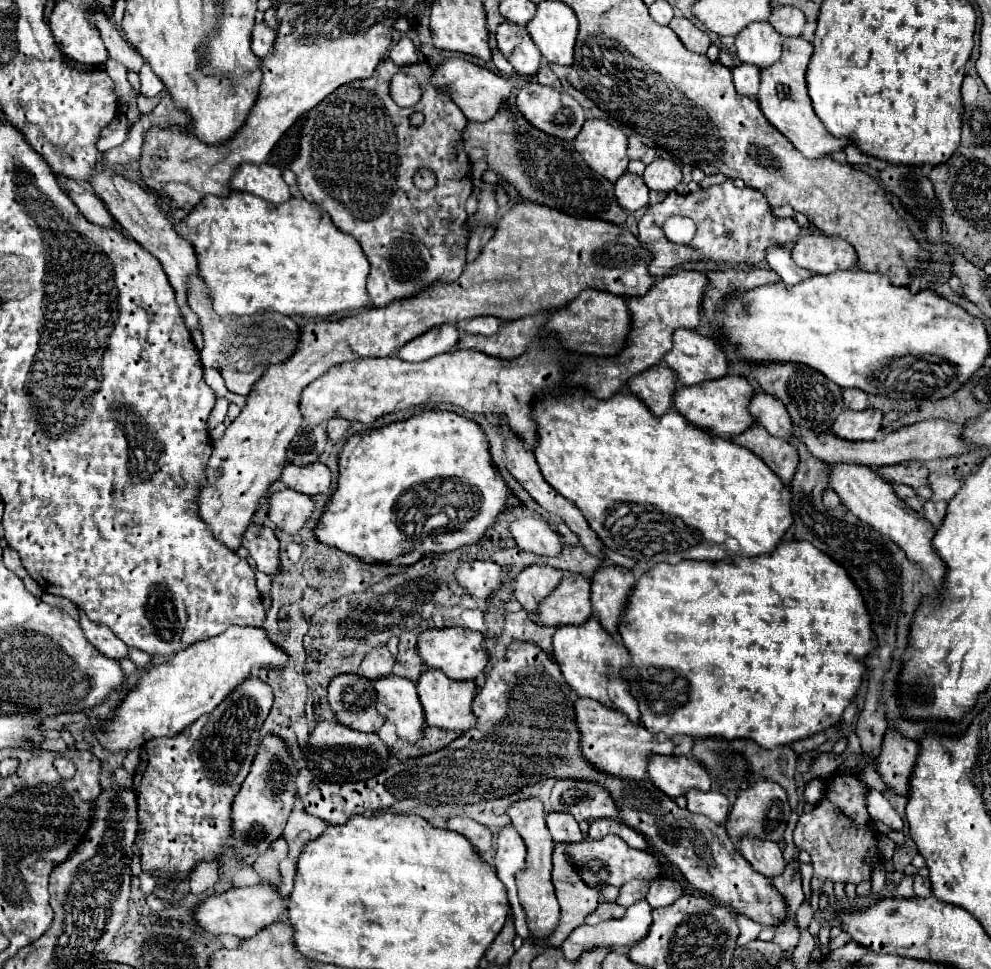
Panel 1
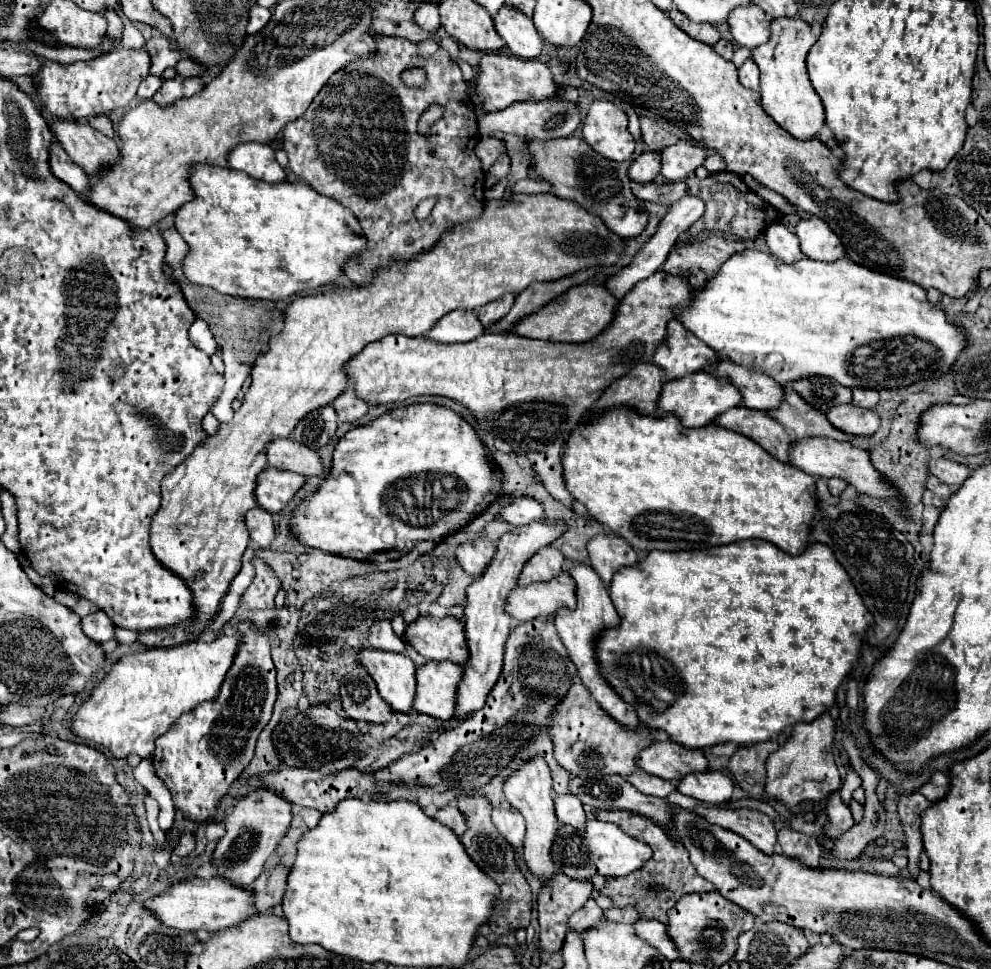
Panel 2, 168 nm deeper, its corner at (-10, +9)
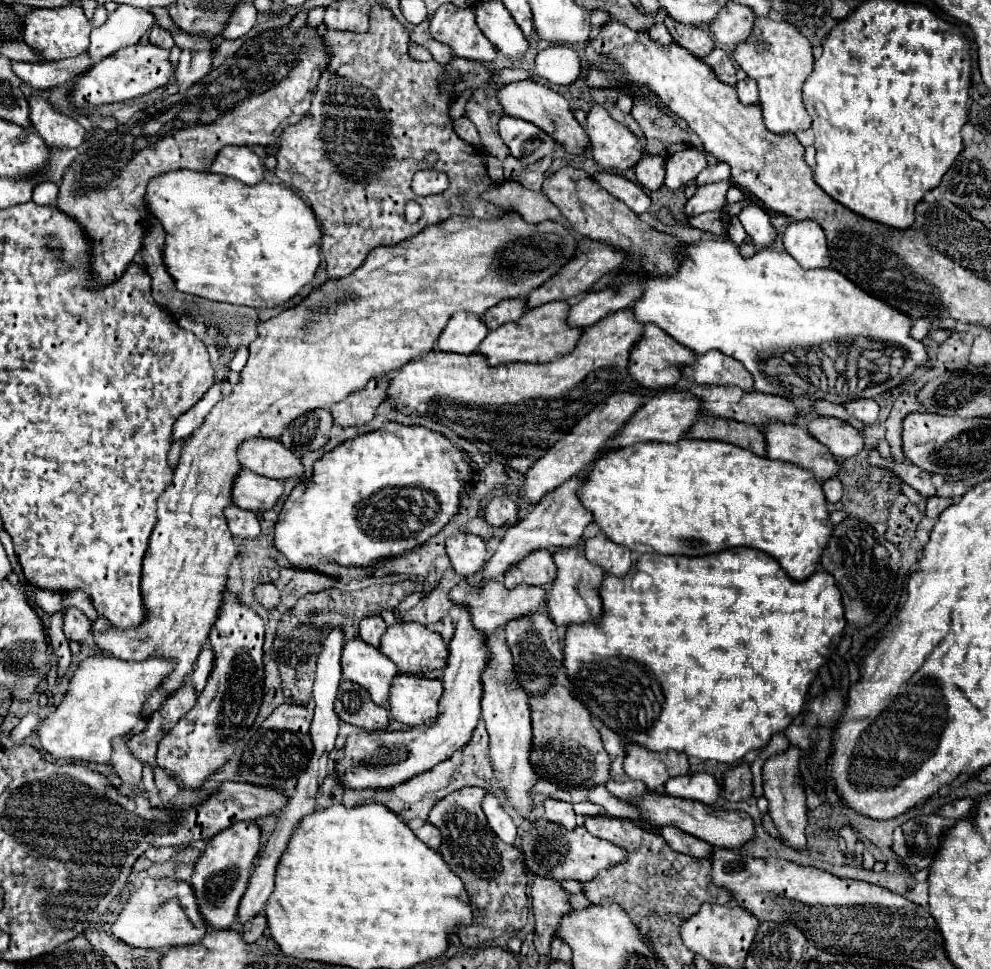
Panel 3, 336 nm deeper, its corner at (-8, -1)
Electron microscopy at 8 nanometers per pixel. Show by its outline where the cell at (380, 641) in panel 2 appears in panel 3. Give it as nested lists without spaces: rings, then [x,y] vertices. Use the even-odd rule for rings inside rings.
[[[370,615],[360,621],[360,637],[372,647],[378,647],[384,631],[386,631],[386,623],[382,621],[380,615]]]

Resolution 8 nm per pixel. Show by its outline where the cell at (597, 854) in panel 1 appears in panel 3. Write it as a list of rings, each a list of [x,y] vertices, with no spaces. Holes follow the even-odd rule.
[[[538,817],[534,821],[524,821],[520,829],[522,829],[522,851],[528,869],[538,877],[548,877],[558,883],[568,879],[590,881],[598,871],[614,867],[628,857],[628,853],[624,853],[618,845],[590,835],[586,827],[576,827],[574,831],[568,831],[558,823]]]

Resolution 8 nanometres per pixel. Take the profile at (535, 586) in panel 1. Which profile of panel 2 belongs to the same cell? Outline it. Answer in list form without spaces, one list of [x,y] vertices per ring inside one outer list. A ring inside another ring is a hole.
[[[554,547],[540,549],[522,569],[518,585],[530,585],[534,581],[550,581],[562,573],[564,555]]]

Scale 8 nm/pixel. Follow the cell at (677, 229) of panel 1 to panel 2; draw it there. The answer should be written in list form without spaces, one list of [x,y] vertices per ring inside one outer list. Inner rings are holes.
[[[682,197],[680,201],[676,201],[676,203],[668,209],[668,213],[664,215],[664,219],[660,221],[656,235],[642,247],[642,251],[634,257],[634,261],[632,261],[626,269],[622,269],[618,275],[614,275],[614,277],[610,277],[610,279],[606,281],[608,289],[612,291],[612,295],[614,295],[616,299],[622,299],[638,281],[642,281],[642,279],[650,277],[654,271],[658,271],[658,269],[664,265],[664,261],[666,261],[668,253],[670,253],[670,249],[676,245],[678,237],[680,237],[684,231],[688,231],[702,215],[704,215],[704,203],[702,203],[698,197]]]

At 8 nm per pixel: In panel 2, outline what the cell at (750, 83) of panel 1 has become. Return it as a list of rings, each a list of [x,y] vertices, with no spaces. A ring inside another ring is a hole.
[[[746,59],[746,61],[744,61],[744,65],[740,67],[738,75],[740,75],[740,83],[742,83],[744,87],[750,87],[750,89],[758,91],[758,87],[760,87],[760,71],[758,71],[758,67],[754,65],[752,59]]]

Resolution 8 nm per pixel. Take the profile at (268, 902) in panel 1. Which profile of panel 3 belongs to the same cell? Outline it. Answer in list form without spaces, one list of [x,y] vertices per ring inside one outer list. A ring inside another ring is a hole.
[[[146,877],[126,901],[118,919],[112,923],[110,933],[128,947],[162,951],[166,945],[176,947],[198,943],[206,933],[206,923],[198,911],[194,891],[186,881],[174,877]]]

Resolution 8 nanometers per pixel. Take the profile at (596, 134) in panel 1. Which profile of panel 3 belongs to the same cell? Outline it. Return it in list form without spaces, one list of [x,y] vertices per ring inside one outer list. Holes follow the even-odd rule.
[[[600,105],[590,109],[586,119],[586,133],[590,137],[594,161],[604,169],[626,171],[634,167],[644,153],[640,139],[628,127],[614,121]]]

